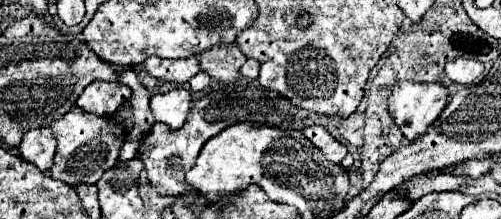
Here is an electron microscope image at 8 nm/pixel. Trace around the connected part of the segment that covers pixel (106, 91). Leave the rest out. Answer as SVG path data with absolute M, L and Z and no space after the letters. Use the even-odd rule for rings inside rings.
M95 81L85 87L85 91L77 99L77 105L87 113L109 117L129 97L131 97L131 89L123 83Z

